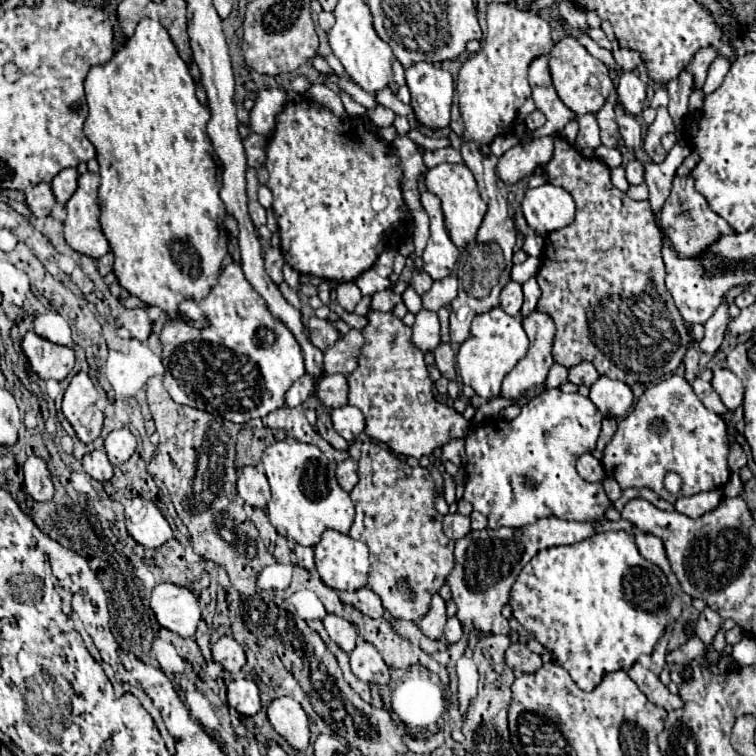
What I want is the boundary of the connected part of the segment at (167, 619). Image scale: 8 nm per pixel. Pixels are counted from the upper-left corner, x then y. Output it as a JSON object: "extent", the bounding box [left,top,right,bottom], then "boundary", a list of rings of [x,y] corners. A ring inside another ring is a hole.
{"extent":[149,583,201,637],"boundary":[[[161,583],[153,589],[149,605],[161,627],[181,637],[193,637],[201,619],[201,609],[197,597],[189,589],[173,583]]]}

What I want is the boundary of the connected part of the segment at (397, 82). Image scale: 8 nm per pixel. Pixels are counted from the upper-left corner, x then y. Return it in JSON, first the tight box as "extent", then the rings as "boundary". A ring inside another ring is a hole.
{"extent":[391,60,406,94],"boundary":[[[398,60],[394,61],[392,65],[392,69],[394,73],[394,78],[393,78],[394,84],[393,85],[395,88],[391,88],[391,90],[393,91],[394,94],[397,94],[399,87],[406,83],[405,69]]]}

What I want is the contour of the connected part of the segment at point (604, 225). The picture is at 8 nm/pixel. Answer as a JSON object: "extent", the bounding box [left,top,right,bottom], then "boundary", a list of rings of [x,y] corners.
{"extent":[529,135,691,387],"boundary":[[[561,135],[555,137],[555,151],[553,151],[553,157],[551,157],[551,163],[545,163],[543,167],[539,167],[539,171],[533,171],[533,175],[529,177],[535,177],[537,173],[545,173],[549,177],[549,183],[553,185],[559,185],[563,187],[565,191],[571,193],[575,205],[577,205],[577,215],[575,215],[575,221],[571,225],[567,225],[565,229],[561,231],[553,231],[551,235],[547,235],[545,239],[545,251],[543,251],[543,257],[545,261],[541,261],[543,265],[539,267],[539,275],[535,275],[539,287],[541,287],[541,297],[539,297],[539,303],[537,303],[537,309],[547,313],[553,321],[555,321],[555,327],[557,327],[557,333],[555,333],[555,339],[553,339],[553,359],[555,363],[559,365],[565,365],[565,367],[573,367],[577,365],[579,361],[591,361],[595,365],[595,369],[601,373],[601,375],[607,375],[609,379],[617,379],[617,381],[623,381],[627,383],[629,387],[633,387],[635,383],[657,383],[661,381],[665,375],[673,373],[681,361],[683,361],[683,355],[687,351],[687,347],[691,345],[691,333],[687,329],[687,325],[683,323],[683,317],[679,315],[673,299],[671,299],[671,293],[667,291],[665,287],[665,265],[663,265],[663,259],[661,259],[661,229],[659,225],[655,223],[655,217],[653,217],[653,211],[651,211],[651,205],[647,201],[635,201],[631,199],[627,193],[619,191],[613,183],[611,183],[611,177],[609,177],[609,167],[605,163],[601,163],[599,159],[585,159],[569,141],[565,141]]]}

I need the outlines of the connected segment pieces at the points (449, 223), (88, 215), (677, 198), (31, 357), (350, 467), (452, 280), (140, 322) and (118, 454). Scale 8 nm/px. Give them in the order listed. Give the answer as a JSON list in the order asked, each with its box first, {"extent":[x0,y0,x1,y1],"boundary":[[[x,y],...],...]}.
[{"extent":[425,163,487,247],"boundary":[[[441,163],[441,165],[437,165],[437,167],[427,171],[427,175],[425,175],[425,189],[439,197],[441,209],[443,209],[443,215],[445,215],[445,227],[447,227],[447,233],[449,233],[451,241],[457,247],[465,247],[467,243],[475,241],[475,235],[477,235],[479,223],[483,221],[487,205],[483,203],[483,199],[479,195],[477,181],[471,175],[469,167],[467,165]]]},{"extent":[63,171,109,259],"boundary":[[[87,171],[85,175],[81,175],[75,193],[65,203],[67,217],[63,221],[63,233],[67,245],[73,251],[89,255],[93,259],[99,259],[105,253],[109,253],[109,243],[103,237],[101,225],[97,221],[101,213],[97,189],[99,189],[97,173]]]},{"extent":[659,175,733,257],"boundary":[[[691,175],[673,179],[673,189],[661,211],[659,225],[661,225],[663,233],[673,241],[673,247],[681,257],[699,257],[711,243],[715,243],[715,239],[719,239],[725,233],[733,233],[729,223],[723,217],[719,217],[717,213],[713,213],[705,201],[705,197],[695,191]]]},{"extent":[21,331,75,381],"boundary":[[[29,331],[21,339],[21,349],[31,365],[31,369],[39,375],[39,379],[55,379],[63,381],[75,365],[75,353],[69,347],[55,345],[33,331]]]},{"extent":[337,459,357,493],"boundary":[[[345,459],[337,465],[337,481],[349,493],[357,485],[357,463],[353,459]]]},{"extent":[421,275,457,311],"boundary":[[[449,275],[445,279],[433,281],[431,289],[421,295],[423,309],[439,311],[441,307],[449,305],[455,299],[455,295],[457,295],[457,277],[455,275]]]},{"extent":[119,309,151,341],"boundary":[[[125,309],[119,317],[119,325],[139,341],[145,341],[151,333],[151,319],[147,317],[145,309]]]},{"extent":[103,427,137,467],"boundary":[[[127,427],[111,431],[105,439],[105,445],[103,445],[103,449],[107,453],[107,459],[113,467],[123,465],[135,453],[135,447],[137,447],[135,435]]]}]

